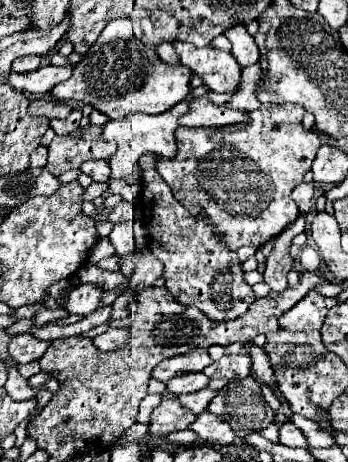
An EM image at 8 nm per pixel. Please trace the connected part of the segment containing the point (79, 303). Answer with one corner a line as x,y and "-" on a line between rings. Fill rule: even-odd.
81,284
81,286
75,286
71,292
69,292
69,300
67,300
67,310
69,314
89,314
93,312
99,302
101,302
101,296
105,294
105,290
101,290
101,286
97,284

